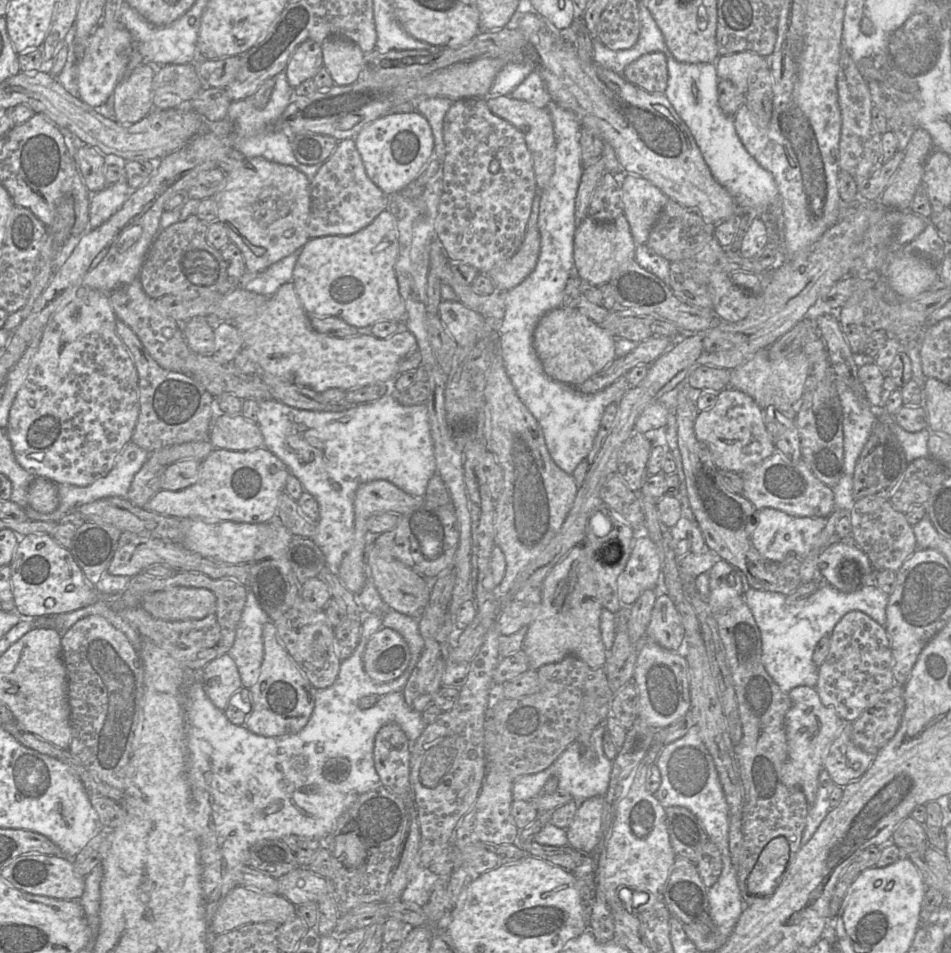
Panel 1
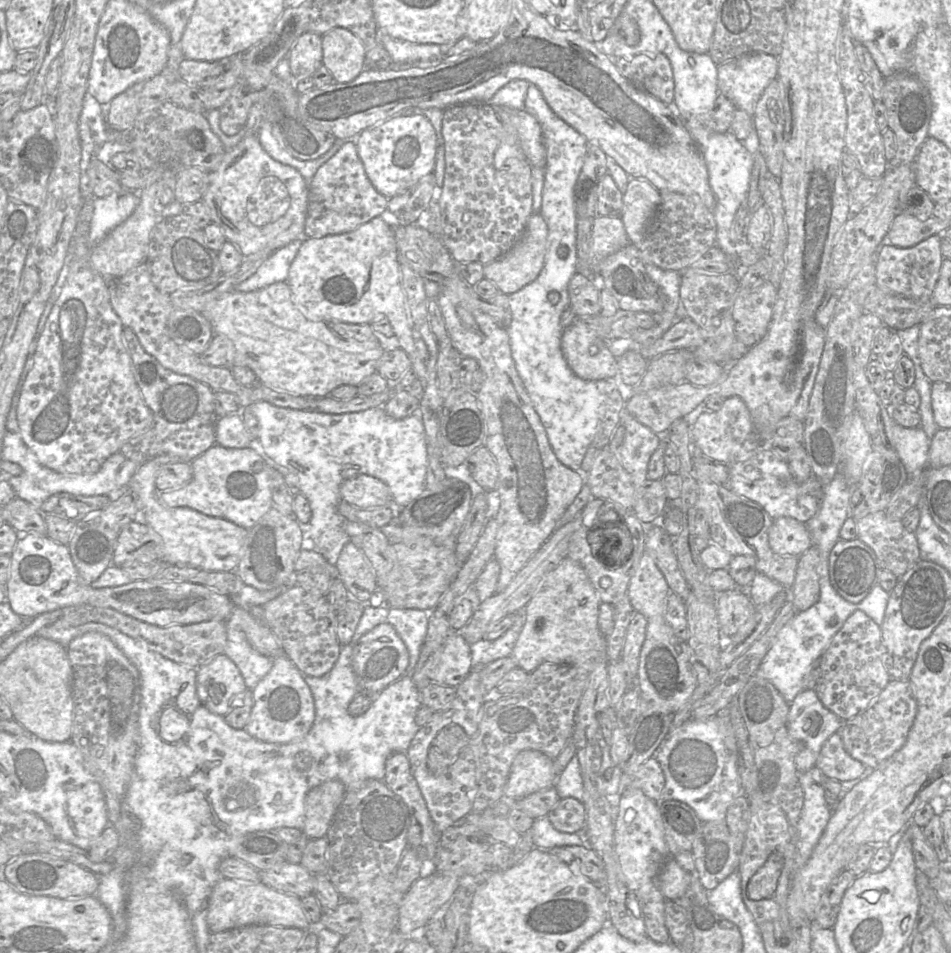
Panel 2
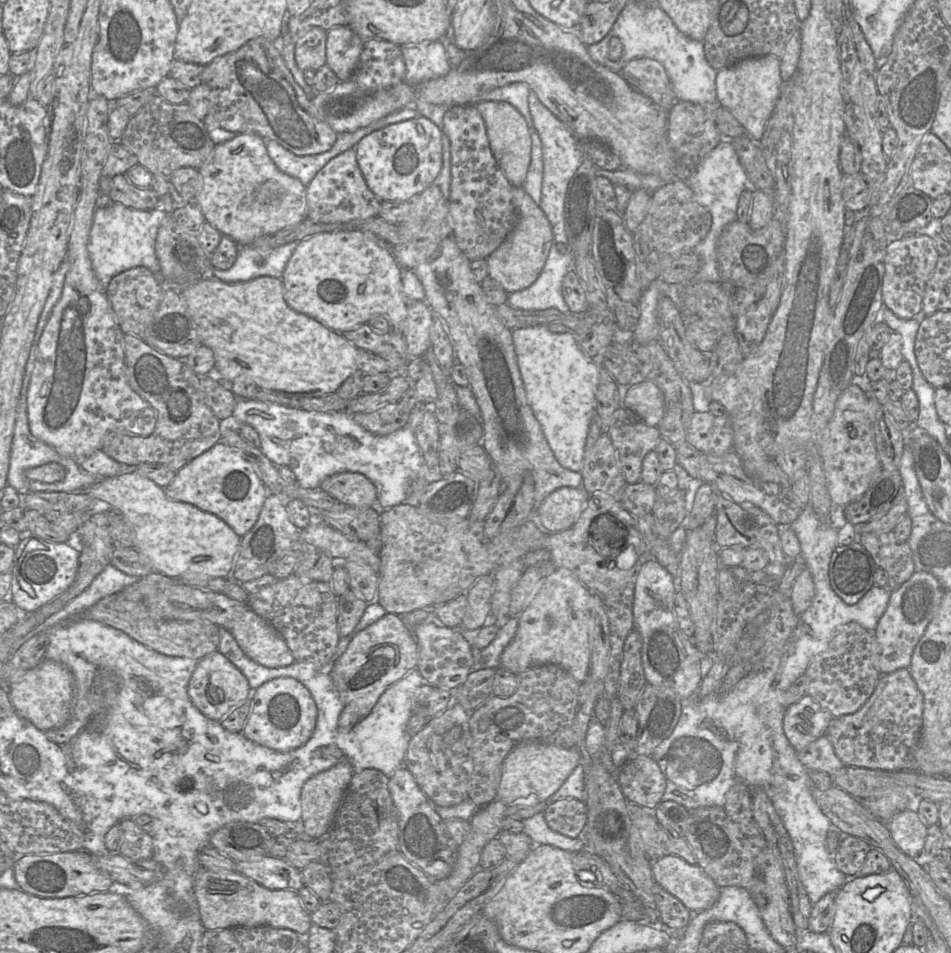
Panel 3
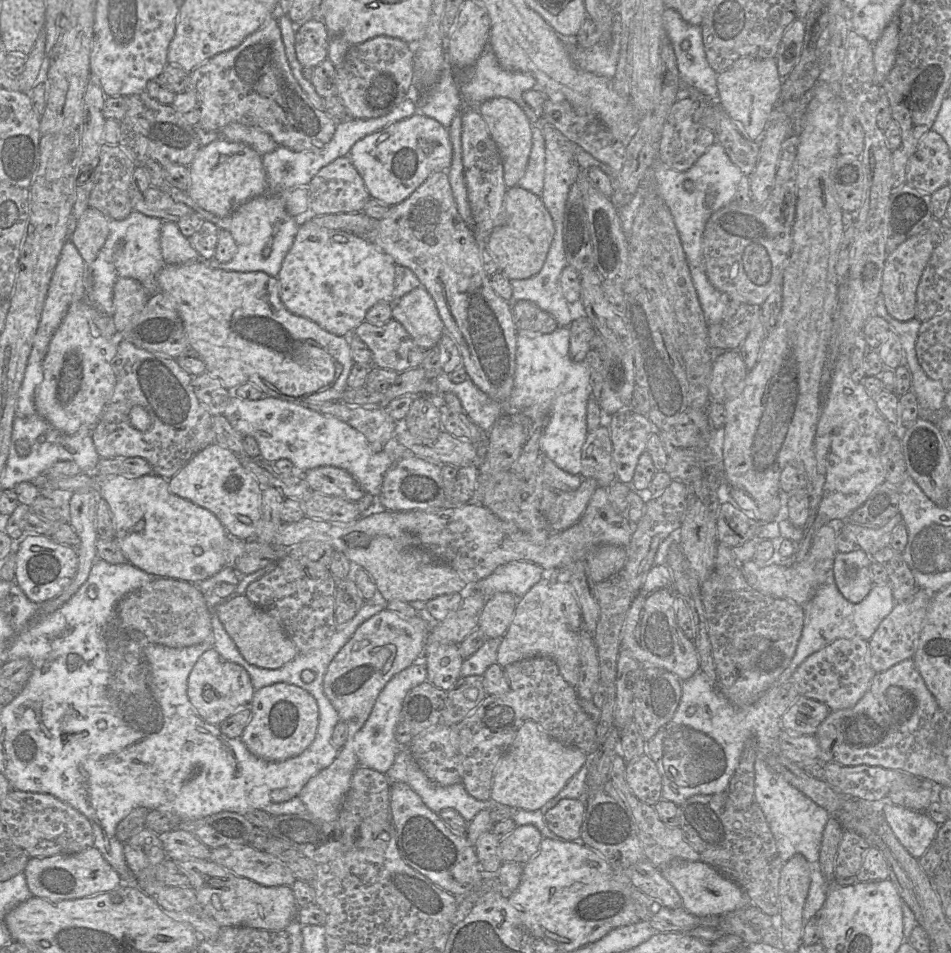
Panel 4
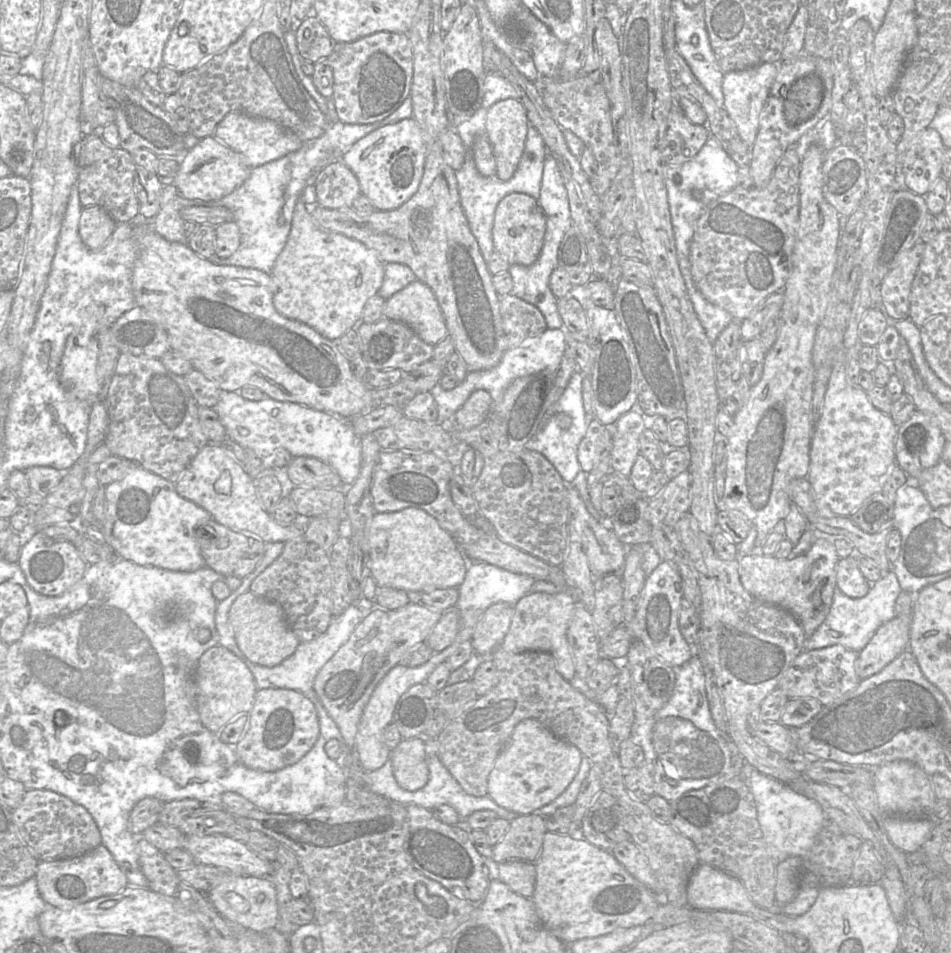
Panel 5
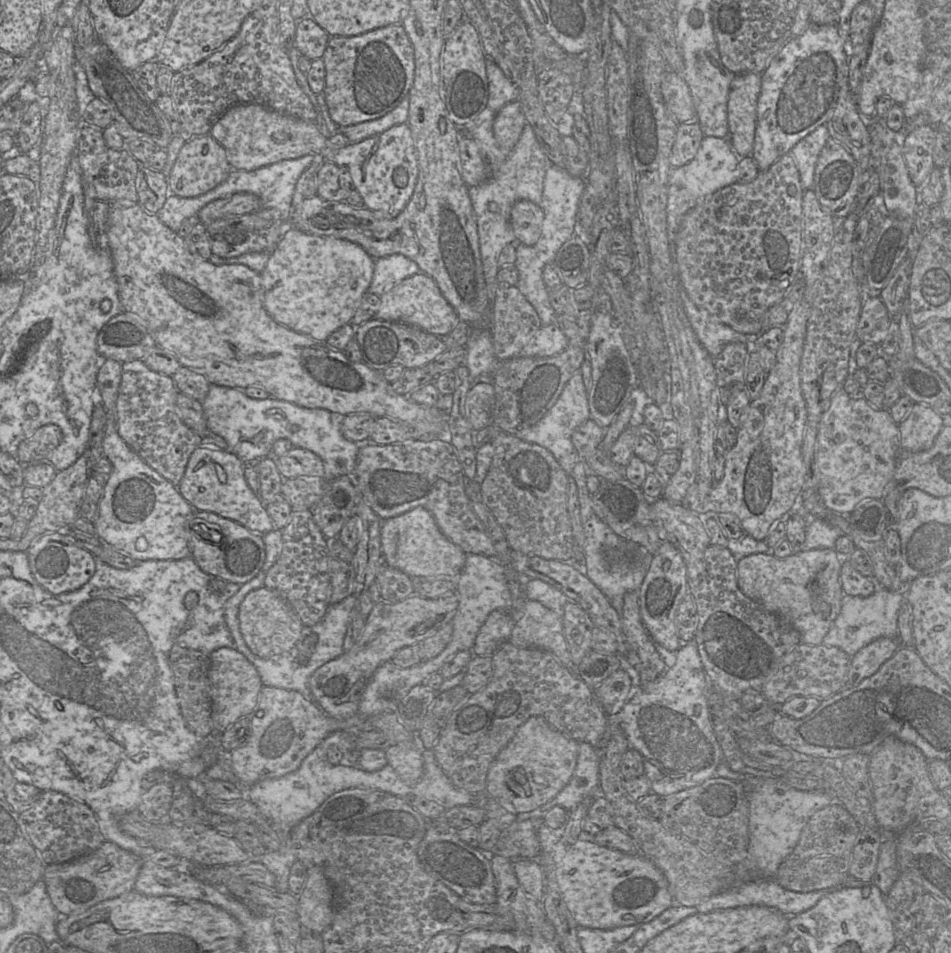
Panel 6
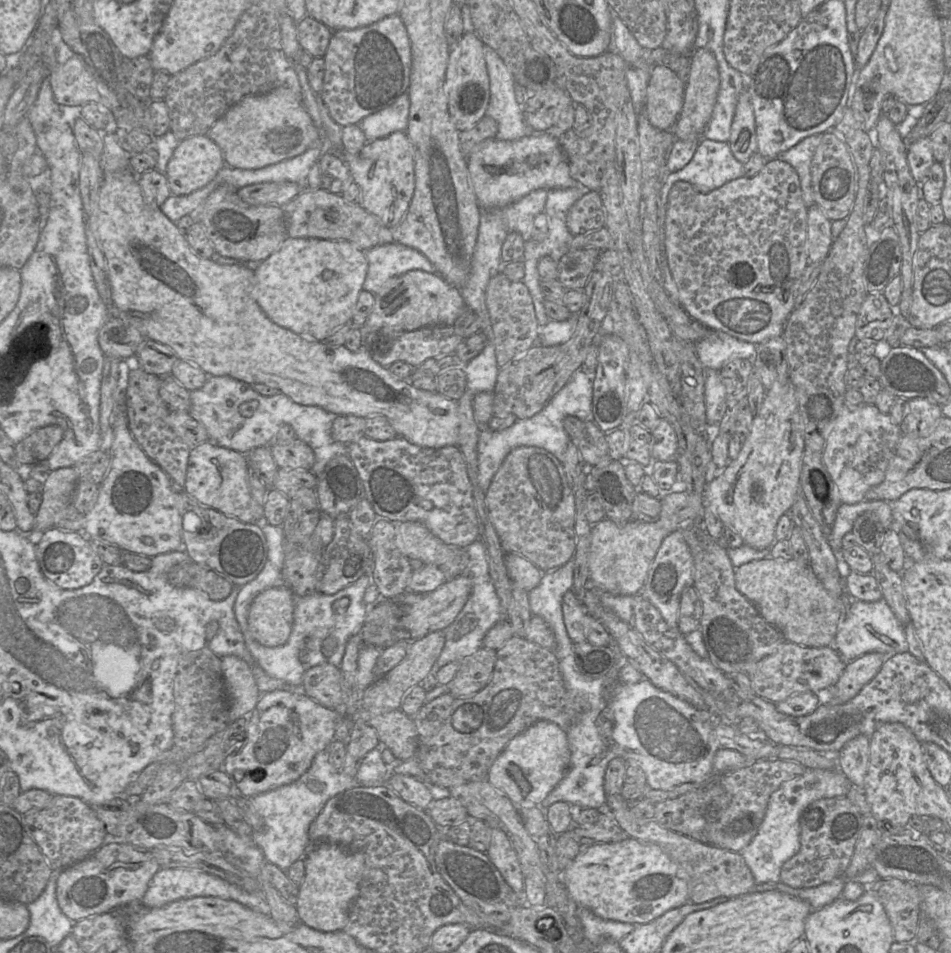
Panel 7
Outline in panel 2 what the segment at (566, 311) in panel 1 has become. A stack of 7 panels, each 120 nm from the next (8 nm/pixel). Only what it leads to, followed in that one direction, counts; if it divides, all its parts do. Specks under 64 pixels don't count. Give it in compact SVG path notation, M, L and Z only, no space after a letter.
M575 324L564 328L561 349L568 366L579 378L590 381L618 379L617 358L610 352L607 342L592 330Z

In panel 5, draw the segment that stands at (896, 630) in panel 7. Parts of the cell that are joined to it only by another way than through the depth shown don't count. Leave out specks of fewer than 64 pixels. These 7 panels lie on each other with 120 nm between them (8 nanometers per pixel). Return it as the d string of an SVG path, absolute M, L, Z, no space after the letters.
M891 570L875 583L866 596L850 598L843 594L836 586L830 610L815 632L806 638L804 650L815 650L833 645L842 645L859 653L871 640L877 629L896 617L895 603L902 591L896 574Z

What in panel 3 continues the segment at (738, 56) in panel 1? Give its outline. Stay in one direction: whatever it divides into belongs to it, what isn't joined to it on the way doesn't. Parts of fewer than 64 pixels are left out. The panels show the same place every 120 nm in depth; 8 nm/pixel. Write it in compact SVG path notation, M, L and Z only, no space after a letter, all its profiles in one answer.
M772 55L746 58L717 71L717 103L730 111L746 133L760 140L779 97L781 84L779 58Z

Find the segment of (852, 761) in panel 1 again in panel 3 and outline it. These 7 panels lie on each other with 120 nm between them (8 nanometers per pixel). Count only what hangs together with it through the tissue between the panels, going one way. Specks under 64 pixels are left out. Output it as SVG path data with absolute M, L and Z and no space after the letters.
M826 736L816 739L797 754L801 763L809 771L816 770L834 775L844 767L831 741Z

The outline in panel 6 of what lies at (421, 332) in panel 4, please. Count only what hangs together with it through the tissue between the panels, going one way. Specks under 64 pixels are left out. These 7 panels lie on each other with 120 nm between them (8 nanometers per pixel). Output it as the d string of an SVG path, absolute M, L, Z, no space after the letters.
M425 273L405 278L392 290L380 296L380 305L373 318L402 322L442 337L448 335L460 322L456 311L442 295L436 282Z

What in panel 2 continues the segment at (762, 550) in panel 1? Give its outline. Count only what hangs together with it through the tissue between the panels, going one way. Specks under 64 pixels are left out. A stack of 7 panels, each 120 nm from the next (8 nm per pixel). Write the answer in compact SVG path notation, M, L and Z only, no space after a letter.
M790 517L773 520L768 532L768 542L775 553L795 557L801 556L813 545L806 524Z

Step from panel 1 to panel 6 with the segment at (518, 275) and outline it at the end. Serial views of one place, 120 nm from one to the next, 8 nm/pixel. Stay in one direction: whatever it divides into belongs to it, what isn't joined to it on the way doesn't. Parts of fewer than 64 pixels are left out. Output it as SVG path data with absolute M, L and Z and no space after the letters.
M517 201L510 212L510 224L517 243L534 245L540 238L544 223L543 209L529 201Z

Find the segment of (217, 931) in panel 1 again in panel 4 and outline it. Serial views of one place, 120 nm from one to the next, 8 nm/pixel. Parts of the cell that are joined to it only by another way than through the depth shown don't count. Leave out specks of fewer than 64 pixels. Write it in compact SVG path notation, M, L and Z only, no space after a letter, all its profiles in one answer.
M211 860L177 862L189 879L198 902L221 928L250 927L258 930L285 930L298 918L298 905L291 886L265 887L240 877Z

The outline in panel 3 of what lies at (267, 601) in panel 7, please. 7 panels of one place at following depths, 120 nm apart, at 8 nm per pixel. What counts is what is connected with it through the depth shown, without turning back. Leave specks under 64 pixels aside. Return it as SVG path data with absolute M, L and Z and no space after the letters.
M175 583L158 594L149 594L146 597L146 607L156 619L207 620L218 627L226 628L235 637L245 654L265 667L278 668L288 666L295 661L283 637L266 620L258 616L247 603L232 599L224 593Z

